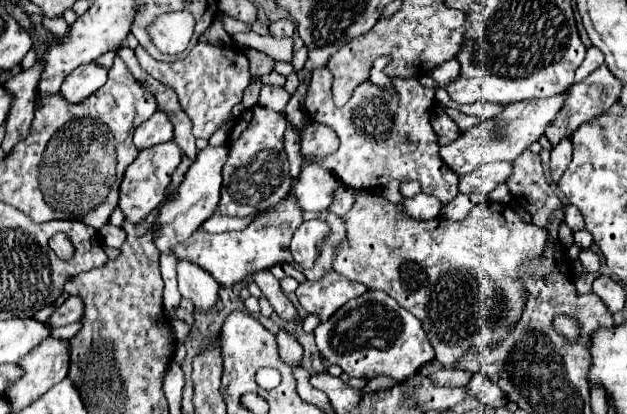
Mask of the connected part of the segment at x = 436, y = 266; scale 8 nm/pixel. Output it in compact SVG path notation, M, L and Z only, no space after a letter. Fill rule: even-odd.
M527 149L516 158L512 163L512 178L508 180L510 194L516 198L522 210L530 214L530 222L522 222L522 216L518 214L518 208L521 207L513 208L491 201L476 204L460 222L450 222L444 218L404 220L402 204L392 204L378 194L364 192L356 192L356 202L344 218L346 242L336 254L334 270L348 280L362 282L368 290L386 292L402 308L412 312L422 322L426 336L436 350L436 360L446 368L452 368L464 354L468 354L472 346L502 342L508 334L512 334L524 312L526 294L522 280L518 280L518 272L524 264L542 258L548 242L548 230L540 228L550 224L552 212L561 206L560 199L544 176L540 156L536 155L535 160L533 155L536 154Z

